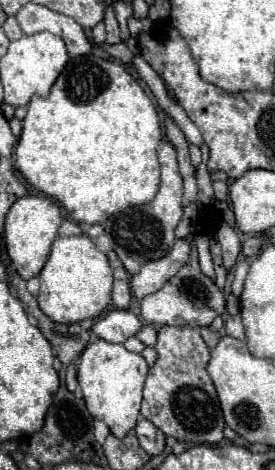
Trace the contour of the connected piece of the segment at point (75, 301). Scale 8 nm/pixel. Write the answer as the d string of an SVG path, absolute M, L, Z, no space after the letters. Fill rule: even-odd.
M86 234L54 240L48 262L40 272L40 282L40 310L60 324L94 320L111 304L112 268L106 254L102 254Z

